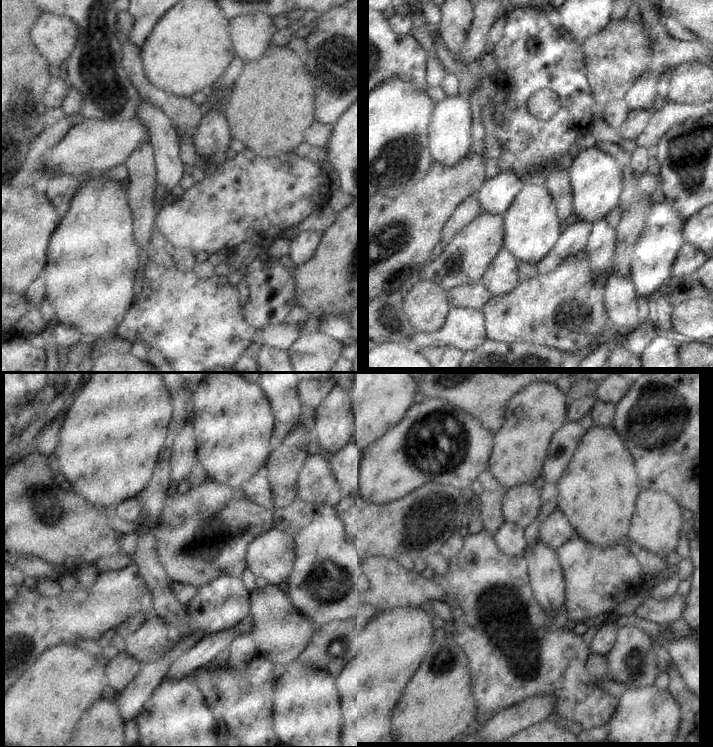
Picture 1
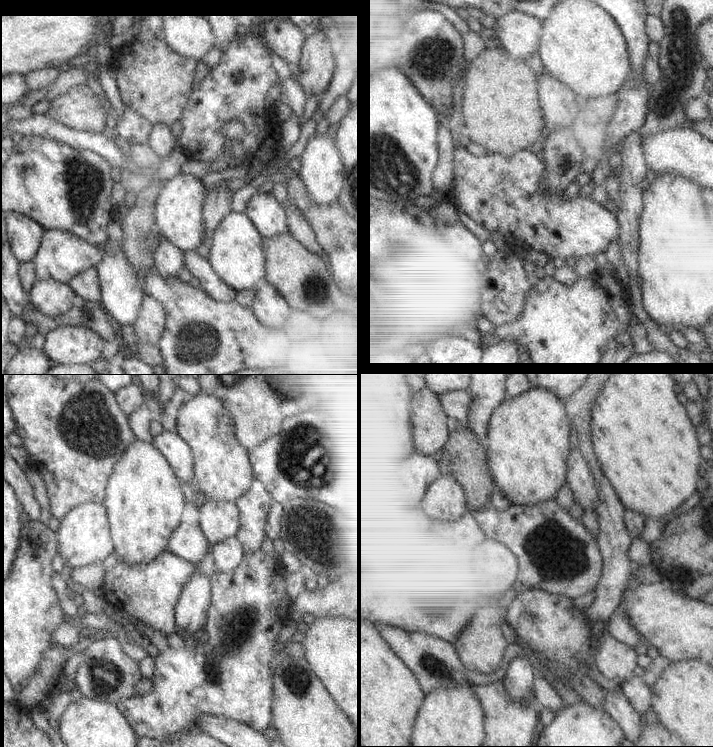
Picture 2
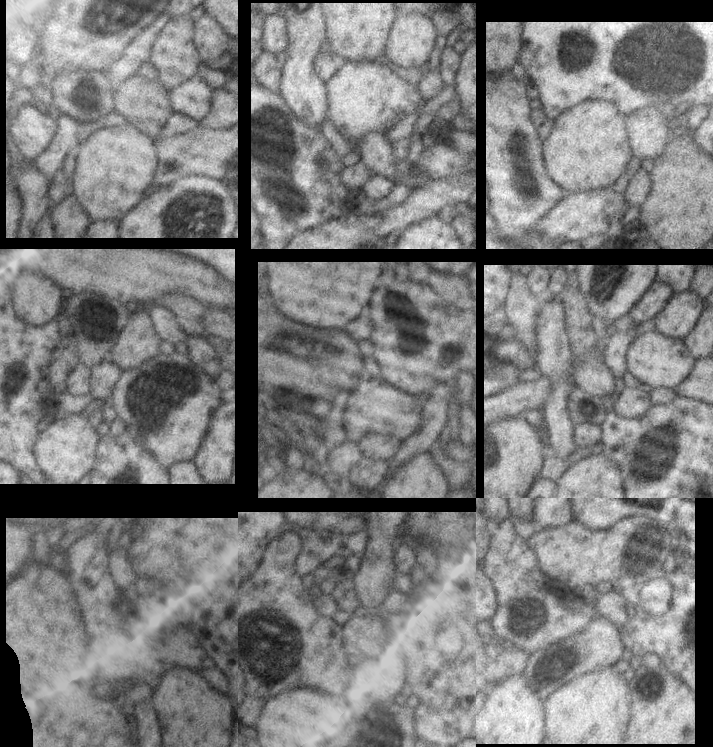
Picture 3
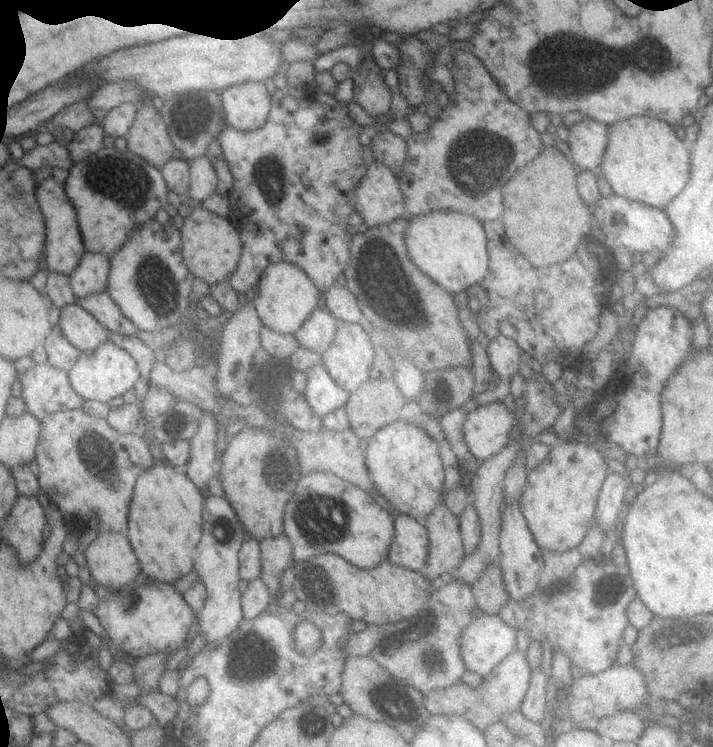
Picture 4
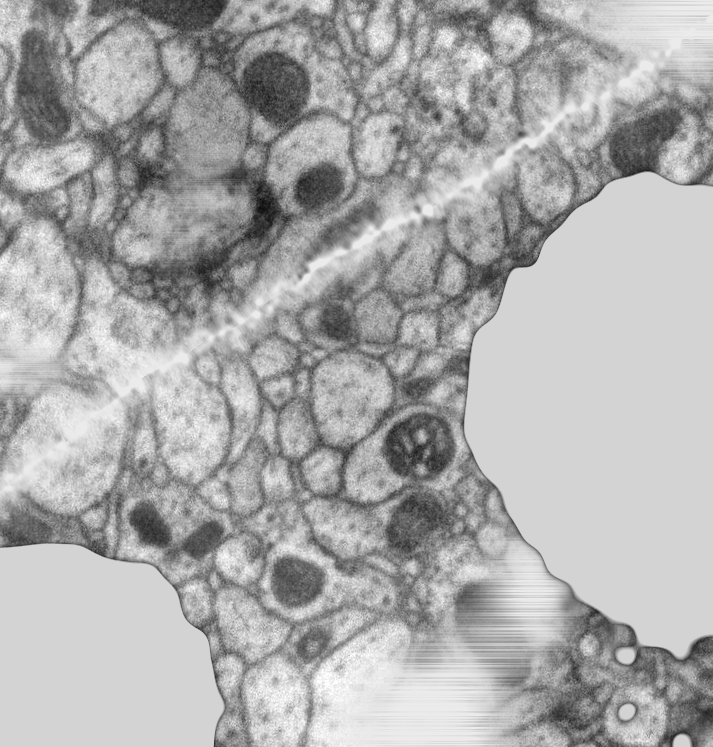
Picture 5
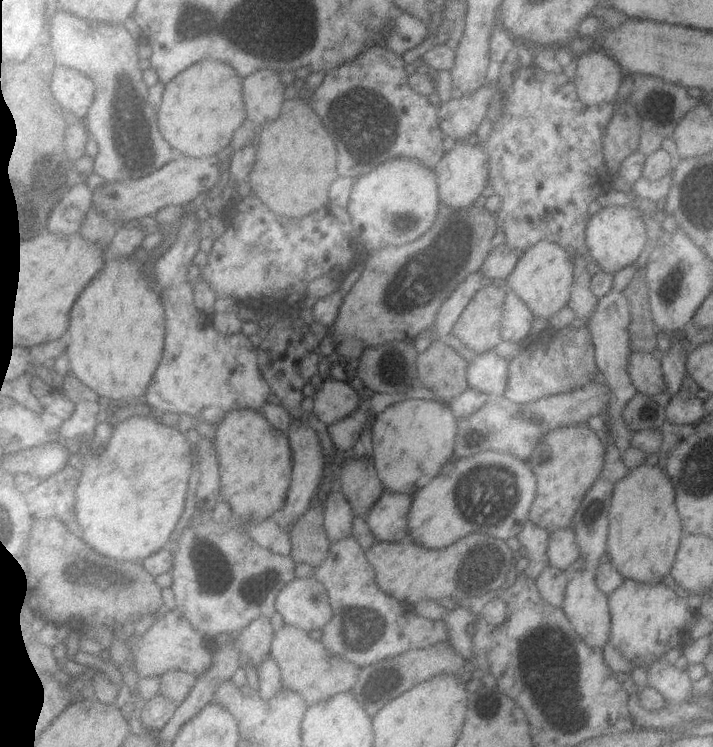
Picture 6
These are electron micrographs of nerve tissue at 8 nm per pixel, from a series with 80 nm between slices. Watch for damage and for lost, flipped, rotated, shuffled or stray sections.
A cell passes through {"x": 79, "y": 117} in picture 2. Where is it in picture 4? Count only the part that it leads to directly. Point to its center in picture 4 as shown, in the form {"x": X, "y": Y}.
{"x": 149, "y": 137}

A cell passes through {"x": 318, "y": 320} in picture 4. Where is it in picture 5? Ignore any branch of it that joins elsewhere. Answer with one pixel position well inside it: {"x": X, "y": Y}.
{"x": 454, "y": 280}

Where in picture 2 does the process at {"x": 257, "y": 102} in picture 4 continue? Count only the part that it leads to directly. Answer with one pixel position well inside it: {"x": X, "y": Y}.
{"x": 188, "y": 34}

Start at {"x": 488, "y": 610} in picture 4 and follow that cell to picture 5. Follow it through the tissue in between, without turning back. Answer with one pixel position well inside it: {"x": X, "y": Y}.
{"x": 245, "y": 480}

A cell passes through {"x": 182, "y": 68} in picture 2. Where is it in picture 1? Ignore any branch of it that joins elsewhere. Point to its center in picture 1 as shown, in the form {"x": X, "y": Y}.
{"x": 613, "y": 60}

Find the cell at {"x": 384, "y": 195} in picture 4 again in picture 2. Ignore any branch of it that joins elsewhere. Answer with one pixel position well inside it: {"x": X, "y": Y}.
{"x": 319, "y": 172}

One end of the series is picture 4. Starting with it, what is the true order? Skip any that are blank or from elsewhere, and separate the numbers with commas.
4, 3, 6, 5, 1, 2

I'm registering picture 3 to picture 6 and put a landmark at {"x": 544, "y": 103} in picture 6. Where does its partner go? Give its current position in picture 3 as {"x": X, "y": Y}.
{"x": 464, "y": 598}

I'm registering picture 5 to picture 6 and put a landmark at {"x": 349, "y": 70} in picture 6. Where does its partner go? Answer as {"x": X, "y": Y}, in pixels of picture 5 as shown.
{"x": 258, "y": 37}

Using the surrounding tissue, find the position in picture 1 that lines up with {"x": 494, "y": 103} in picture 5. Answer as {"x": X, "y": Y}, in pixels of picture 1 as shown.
{"x": 565, "y": 84}

